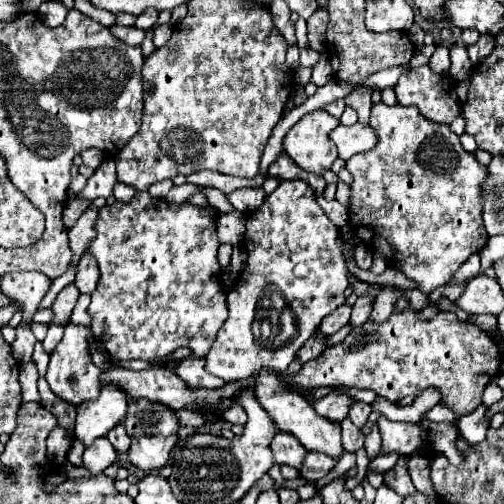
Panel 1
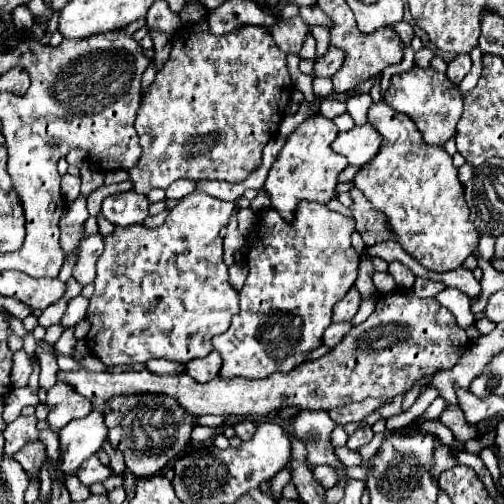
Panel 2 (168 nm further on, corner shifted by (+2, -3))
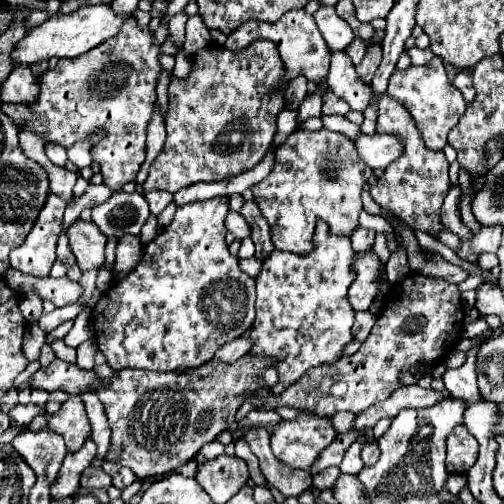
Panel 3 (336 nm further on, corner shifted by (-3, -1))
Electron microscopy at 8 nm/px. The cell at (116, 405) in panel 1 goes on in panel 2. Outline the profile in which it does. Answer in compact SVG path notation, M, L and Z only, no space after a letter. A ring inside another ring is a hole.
M94 409L84 419L70 421L60 431L60 449L62 449L62 471L76 473L82 461L94 455L108 437L108 427L104 423L104 411Z

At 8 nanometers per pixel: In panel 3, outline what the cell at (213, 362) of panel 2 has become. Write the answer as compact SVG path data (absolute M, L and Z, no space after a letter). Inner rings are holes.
M239 337L231 343L227 343L223 349L219 349L215 353L215 359L213 361L221 361L221 363L235 363L239 357L247 355L253 347L253 341L251 339L245 339L245 337Z

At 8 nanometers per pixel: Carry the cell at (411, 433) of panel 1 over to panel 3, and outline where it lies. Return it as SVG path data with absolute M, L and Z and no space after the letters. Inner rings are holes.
M329 467L313 476L313 485L319 490L330 489L333 487L340 472L339 467Z

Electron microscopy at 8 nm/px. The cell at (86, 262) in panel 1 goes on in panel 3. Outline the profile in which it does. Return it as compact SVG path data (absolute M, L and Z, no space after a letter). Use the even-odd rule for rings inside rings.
M77 217L69 227L67 235L69 235L69 245L75 255L75 261L83 271L103 265L107 239L99 235L99 229L95 227L95 223Z

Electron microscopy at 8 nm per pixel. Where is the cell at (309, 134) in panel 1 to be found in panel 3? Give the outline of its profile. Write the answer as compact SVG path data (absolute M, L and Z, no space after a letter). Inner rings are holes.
M297 129L275 151L271 173L251 187L253 201L271 229L271 241L277 251L307 255L313 251L313 233L317 219L323 219L331 235L351 237L359 225L361 193L373 171L363 163L355 145L341 133L329 129Z

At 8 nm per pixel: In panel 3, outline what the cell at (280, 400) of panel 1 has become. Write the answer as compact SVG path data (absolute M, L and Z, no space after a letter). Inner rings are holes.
M339 413L333 417L333 425L337 431L351 431L353 429L353 423L355 423L355 415L351 413Z

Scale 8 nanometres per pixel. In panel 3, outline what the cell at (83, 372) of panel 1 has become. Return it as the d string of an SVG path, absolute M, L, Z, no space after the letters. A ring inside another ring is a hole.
M71 397L61 405L61 409L49 417L51 429L55 429L67 445L67 453L75 453L91 437L89 419L79 397Z

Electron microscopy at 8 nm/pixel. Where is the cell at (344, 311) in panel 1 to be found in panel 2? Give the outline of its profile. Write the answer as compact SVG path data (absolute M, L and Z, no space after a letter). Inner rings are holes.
M352 287L344 297L342 301L338 301L338 305L334 307L334 315L332 315L332 323L346 323L350 321L356 311L360 307L360 293L356 291L356 287Z

